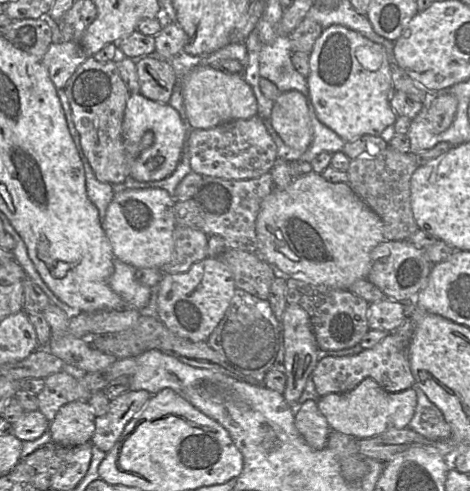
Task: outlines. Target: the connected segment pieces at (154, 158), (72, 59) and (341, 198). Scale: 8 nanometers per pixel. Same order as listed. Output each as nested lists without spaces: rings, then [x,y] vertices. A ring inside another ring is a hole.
[[[131,93],[126,103],[122,124],[126,146],[139,145],[146,132],[153,133],[154,141],[133,160],[129,177],[140,182],[150,182],[170,176],[175,171],[186,148],[190,130],[186,122],[181,119],[178,111],[169,104],[152,101],[141,93]]]
[[[67,41],[63,44],[52,43],[41,62],[58,90],[65,89],[77,68],[88,57],[80,43]]]
[[[311,171],[301,174],[282,191],[272,191],[260,206],[255,224],[258,253],[272,268],[278,268],[291,278],[311,281],[335,289],[347,290],[357,280],[367,279],[372,267],[371,251],[383,241],[383,222],[348,183],[331,183],[319,173]],[[273,229],[280,231],[284,241],[296,255],[296,261],[289,260],[277,250],[278,240]]]

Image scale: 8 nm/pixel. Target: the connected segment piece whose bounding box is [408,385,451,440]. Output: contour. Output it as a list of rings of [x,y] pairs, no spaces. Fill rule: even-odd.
[[[414,385],[411,388],[416,391],[417,405],[408,427],[430,440],[451,438],[451,427],[440,409],[418,386]]]

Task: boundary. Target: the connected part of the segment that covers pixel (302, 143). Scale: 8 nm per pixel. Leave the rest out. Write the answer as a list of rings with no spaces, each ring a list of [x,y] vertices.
[[[283,92],[274,101],[270,122],[283,142],[304,152],[313,140],[313,127],[306,99],[300,92]]]

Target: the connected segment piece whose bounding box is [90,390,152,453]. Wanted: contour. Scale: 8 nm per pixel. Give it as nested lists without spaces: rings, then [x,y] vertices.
[[[128,390],[111,400],[108,412],[95,418],[95,431],[90,443],[103,452],[109,452],[127,423],[141,412],[151,396],[146,390]]]

